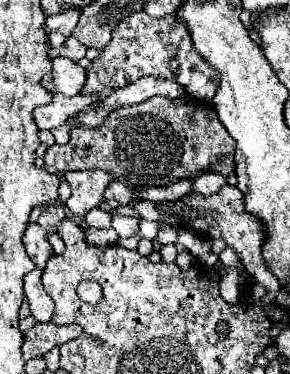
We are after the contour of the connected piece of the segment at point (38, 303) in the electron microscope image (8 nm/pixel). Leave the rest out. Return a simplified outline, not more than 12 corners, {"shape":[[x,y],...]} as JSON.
{"shape":[[42,269],[24,277],[25,297],[36,321],[50,321],[54,301],[41,282]]}

